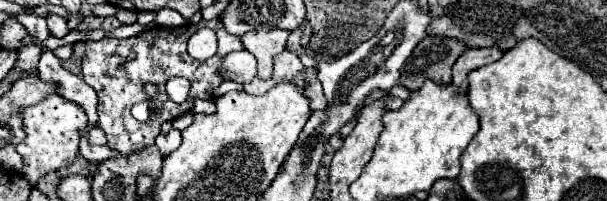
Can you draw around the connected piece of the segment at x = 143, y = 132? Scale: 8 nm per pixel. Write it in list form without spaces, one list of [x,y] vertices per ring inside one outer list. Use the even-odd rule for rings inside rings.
[[[220,18],[214,20],[202,20],[200,24],[190,24],[190,26],[180,26],[180,28],[150,28],[144,30],[138,36],[126,38],[126,40],[112,40],[112,38],[104,38],[100,42],[86,42],[86,56],[82,58],[82,76],[84,82],[88,86],[92,86],[98,94],[98,126],[106,132],[108,138],[108,146],[118,150],[124,156],[130,156],[138,150],[144,150],[148,146],[154,146],[154,140],[160,132],[160,126],[166,120],[176,120],[182,114],[192,110],[192,100],[194,98],[212,98],[212,92],[222,84],[222,76],[220,76],[220,66],[224,62],[224,56],[228,56],[230,52],[238,52],[244,50],[244,44],[238,36],[228,34],[222,24]],[[202,28],[212,28],[218,34],[218,42],[222,42],[218,46],[218,52],[200,62],[194,60],[188,52],[186,52],[186,44],[190,40],[190,36]],[[126,62],[126,72],[120,72],[118,66]],[[172,76],[184,76],[192,82],[190,88],[190,98],[184,104],[176,104],[168,98],[164,86],[168,82],[168,78]],[[146,82],[154,82],[160,92],[154,98],[148,98],[142,92],[142,86]],[[136,102],[148,102],[150,104],[150,118],[146,122],[138,122],[130,110]]]

